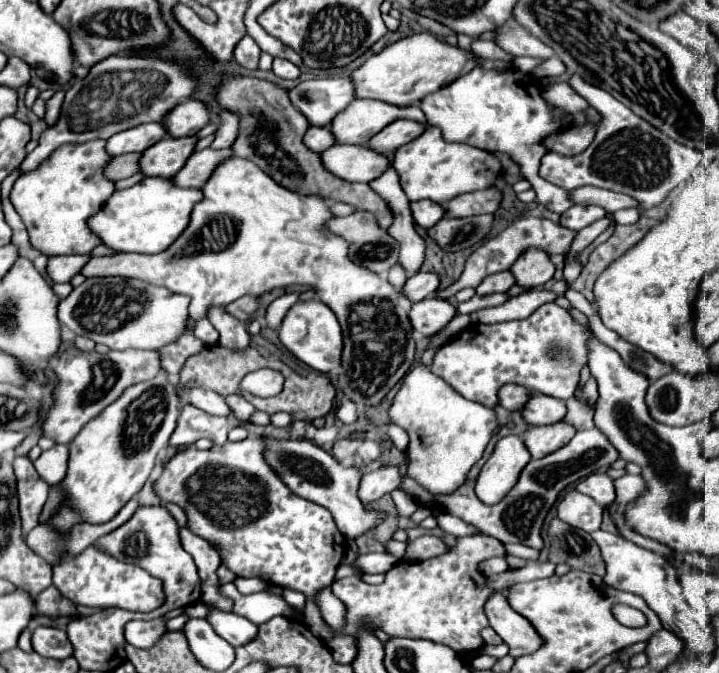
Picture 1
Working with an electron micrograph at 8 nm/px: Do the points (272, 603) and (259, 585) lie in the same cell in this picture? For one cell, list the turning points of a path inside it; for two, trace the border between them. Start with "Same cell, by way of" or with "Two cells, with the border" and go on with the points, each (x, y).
Two cells, with the border (234, 583), (237, 590), (239, 590), (241, 594), (245, 595), (255, 594), (256, 592), (263, 592), (268, 590)

